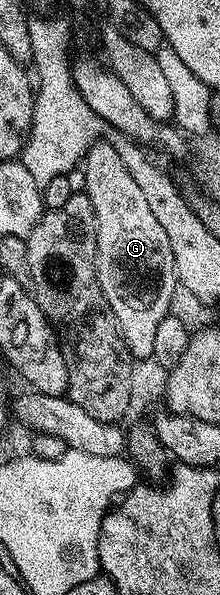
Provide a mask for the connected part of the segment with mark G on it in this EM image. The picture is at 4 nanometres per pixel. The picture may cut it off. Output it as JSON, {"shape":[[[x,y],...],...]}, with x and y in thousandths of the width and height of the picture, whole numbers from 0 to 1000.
{"shape":[[[418,242],[382,266],[377,284],[391,292],[382,321],[432,353],[441,472],[459,491],[586,597],[691,600],[705,548],[773,529],[786,489],[814,484],[759,387],[723,380],[650,319],[632,319],[614,299],[595,299],[595,286],[577,286],[514,242]]]}

